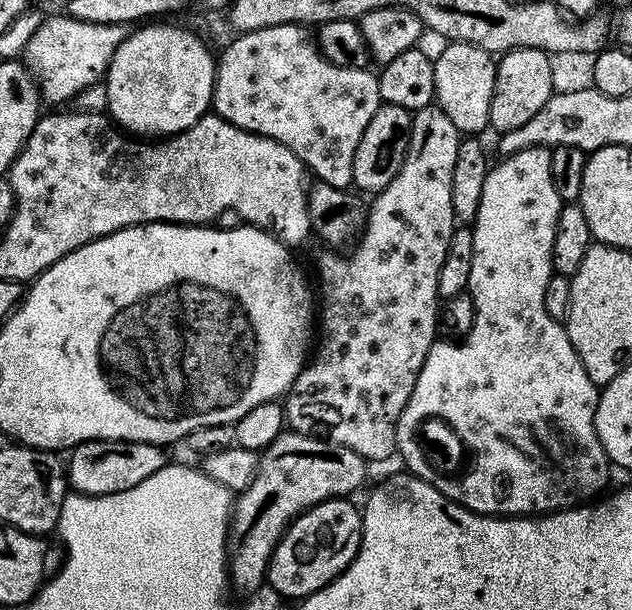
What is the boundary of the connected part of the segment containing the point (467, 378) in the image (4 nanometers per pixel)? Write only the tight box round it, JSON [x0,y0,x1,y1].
[398,146,612,516]

